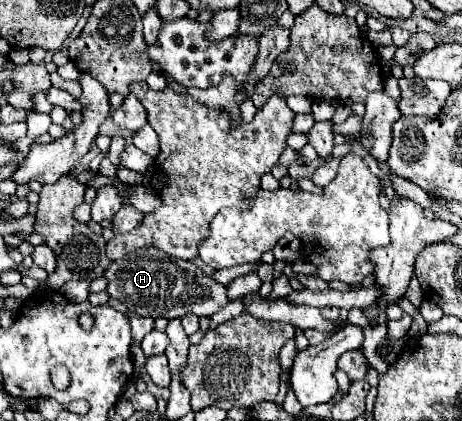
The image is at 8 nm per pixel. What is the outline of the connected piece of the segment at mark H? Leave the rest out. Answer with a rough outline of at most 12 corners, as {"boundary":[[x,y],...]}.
{"boundary":[[141,248],[111,262],[105,292],[151,318],[213,316],[223,284]]}

